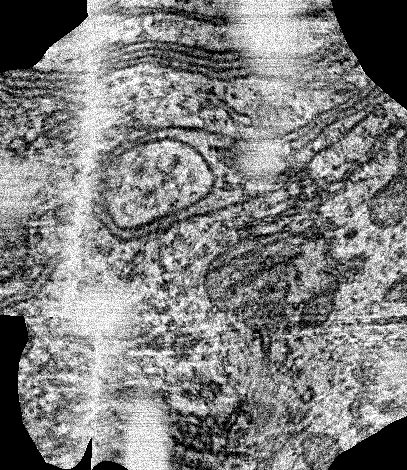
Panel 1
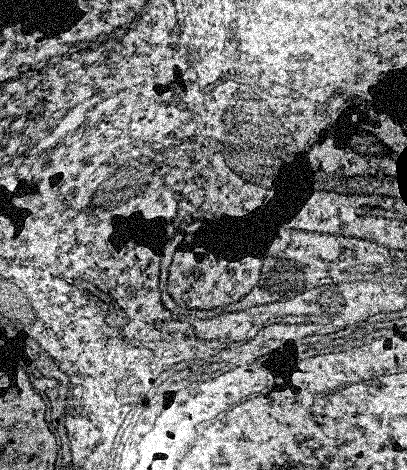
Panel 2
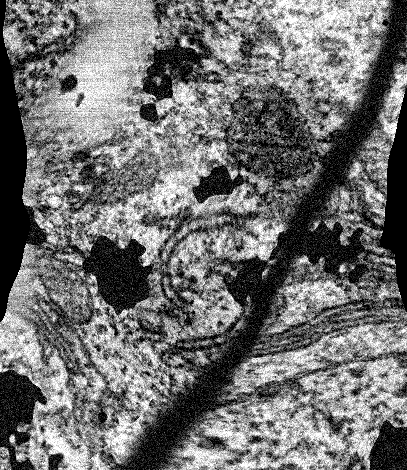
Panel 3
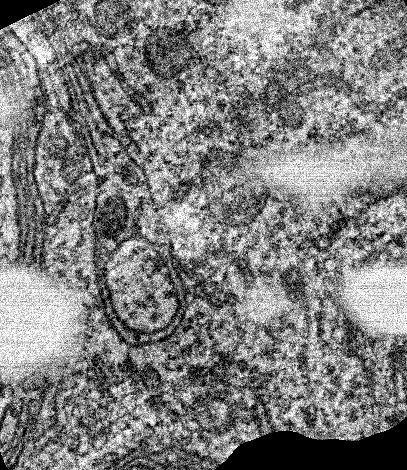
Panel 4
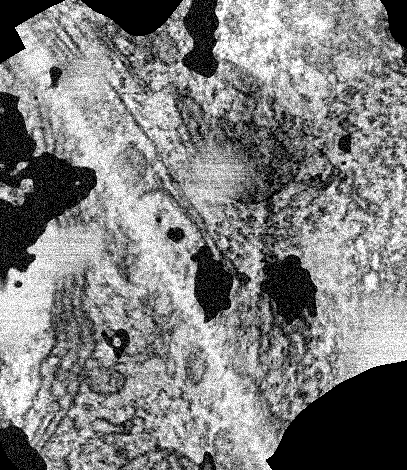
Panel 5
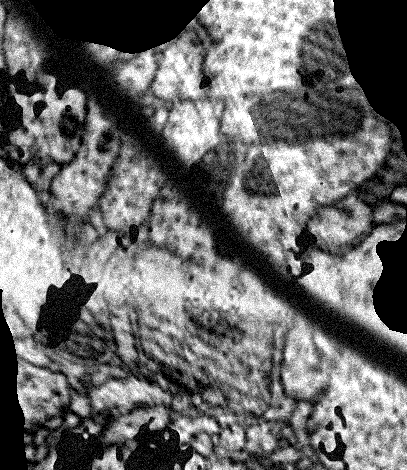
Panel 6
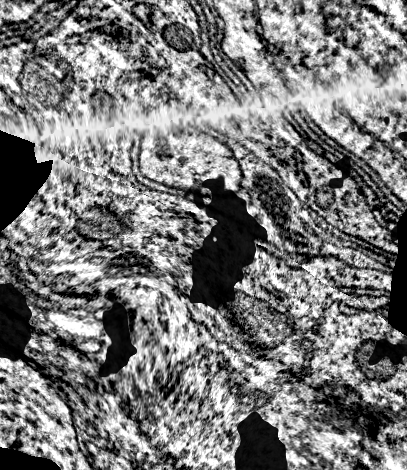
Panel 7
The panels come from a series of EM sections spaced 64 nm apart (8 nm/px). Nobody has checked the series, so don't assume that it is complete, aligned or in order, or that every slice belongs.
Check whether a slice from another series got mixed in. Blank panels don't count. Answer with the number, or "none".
6

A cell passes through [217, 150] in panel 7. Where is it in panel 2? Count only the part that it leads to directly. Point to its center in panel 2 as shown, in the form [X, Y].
[213, 273]

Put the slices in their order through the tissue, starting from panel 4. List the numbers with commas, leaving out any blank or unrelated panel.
4, 7, 1, 5, 3, 2

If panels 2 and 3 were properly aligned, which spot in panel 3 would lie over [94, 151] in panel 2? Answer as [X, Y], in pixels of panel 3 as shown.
[105, 135]

